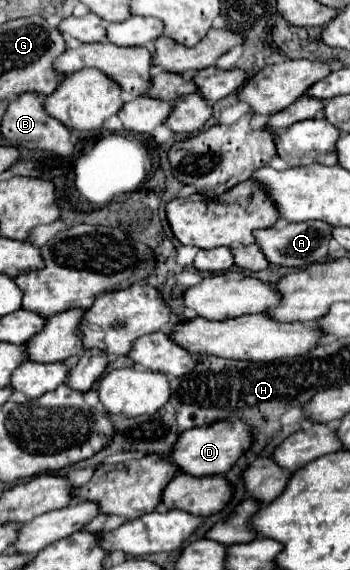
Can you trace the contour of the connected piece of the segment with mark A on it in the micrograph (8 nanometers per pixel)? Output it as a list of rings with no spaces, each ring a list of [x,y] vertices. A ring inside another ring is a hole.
[[[308,220],[308,222],[290,222],[288,226],[276,230],[276,228],[266,228],[254,232],[256,242],[260,244],[262,252],[270,260],[270,264],[276,266],[308,266],[314,262],[322,262],[328,256],[328,242],[332,238],[332,228],[326,222],[320,220]]]

